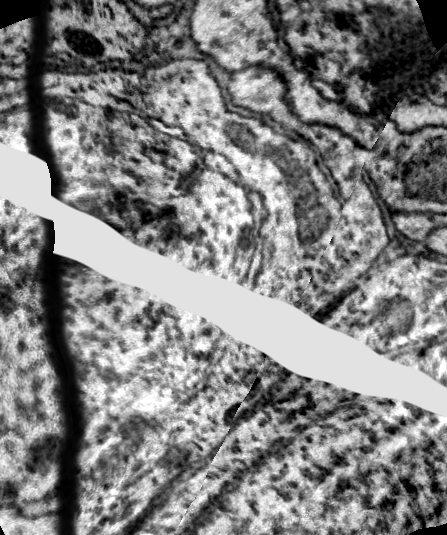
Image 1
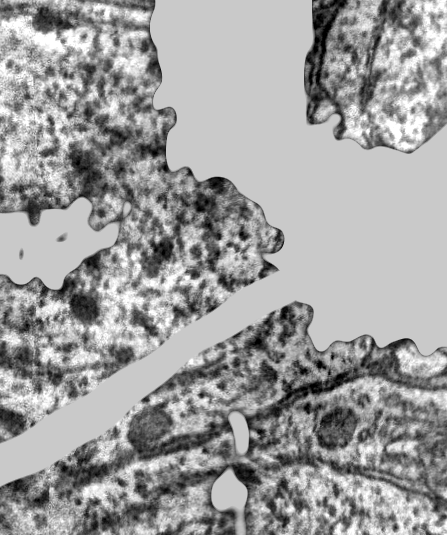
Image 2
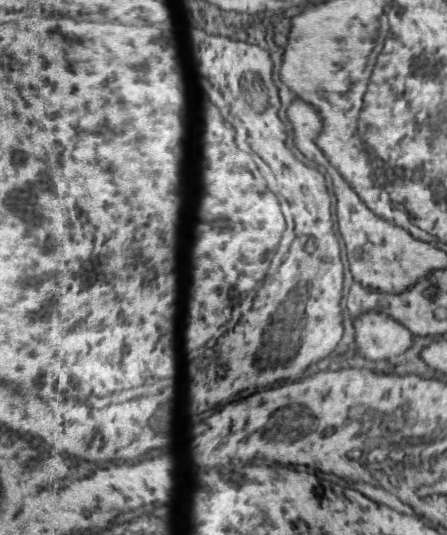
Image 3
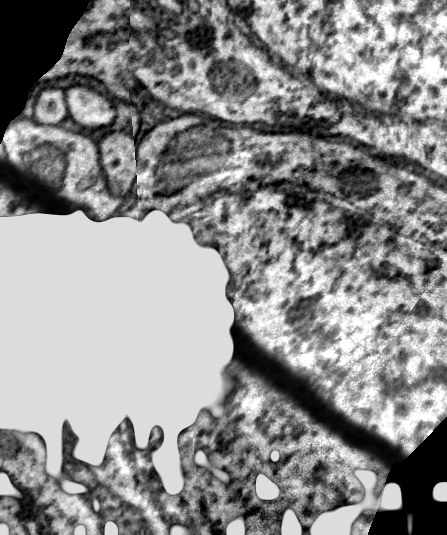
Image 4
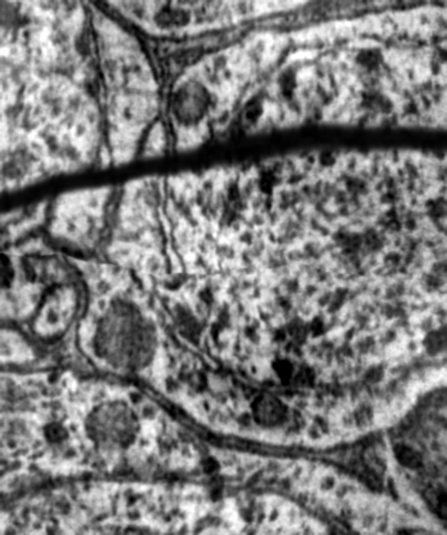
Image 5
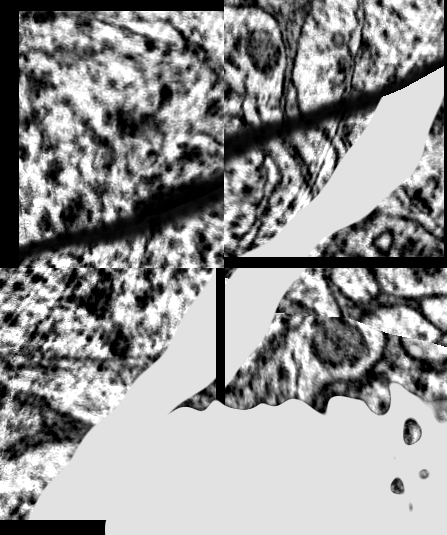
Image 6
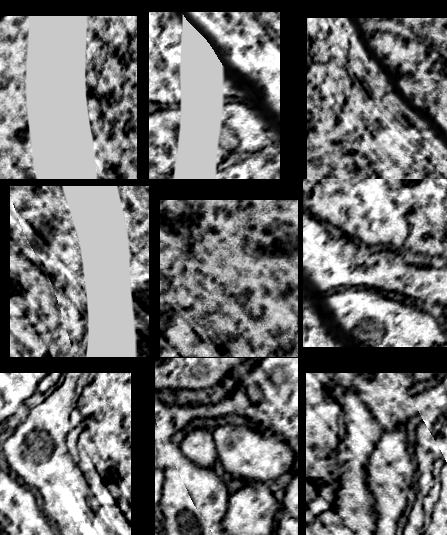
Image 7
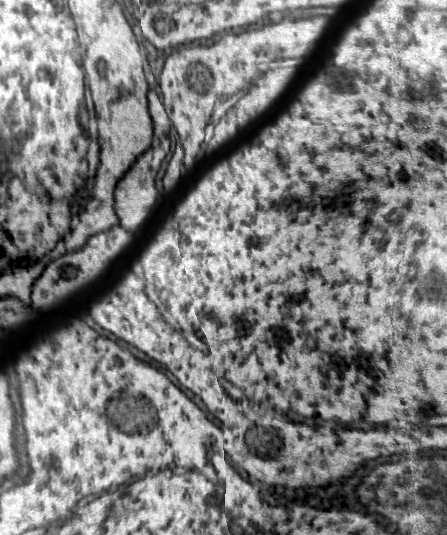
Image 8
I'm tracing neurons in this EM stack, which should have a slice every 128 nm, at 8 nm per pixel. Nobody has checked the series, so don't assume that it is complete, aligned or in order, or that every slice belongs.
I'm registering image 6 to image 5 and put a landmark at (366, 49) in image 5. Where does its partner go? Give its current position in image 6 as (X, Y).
(72, 17)

